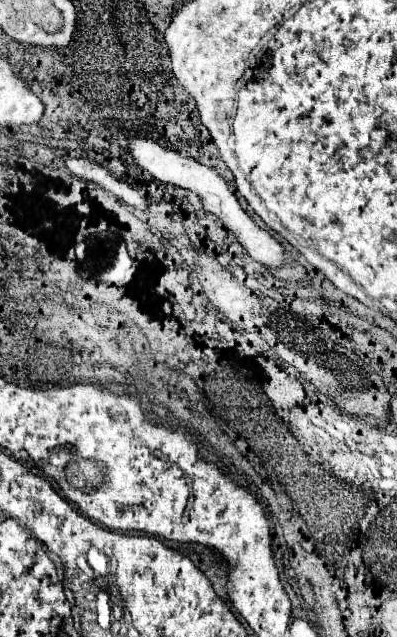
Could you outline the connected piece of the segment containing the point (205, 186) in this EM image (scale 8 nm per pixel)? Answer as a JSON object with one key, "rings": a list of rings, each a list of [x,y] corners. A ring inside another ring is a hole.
{"rings":[[[118,132],[118,134],[116,134],[116,140],[118,140],[118,144],[122,144],[124,148],[128,148],[130,154],[132,154],[132,158],[136,160],[136,164],[138,164],[142,170],[148,170],[156,180],[160,180],[160,182],[164,182],[164,184],[182,186],[182,188],[188,188],[188,190],[196,192],[196,194],[202,198],[204,210],[206,210],[206,212],[212,212],[212,214],[216,214],[216,216],[220,216],[222,222],[224,222],[224,226],[226,226],[226,230],[230,230],[230,232],[236,234],[236,240],[242,244],[242,248],[244,248],[256,262],[260,262],[260,264],[264,264],[264,266],[268,266],[268,268],[282,264],[286,252],[284,252],[284,248],[280,246],[280,242],[276,242],[266,230],[262,230],[262,228],[258,228],[258,226],[254,224],[254,220],[242,210],[242,206],[240,206],[238,200],[236,200],[236,196],[230,192],[228,184],[224,182],[224,178],[222,178],[216,170],[212,170],[212,168],[208,168],[208,166],[204,166],[204,164],[198,164],[198,162],[192,160],[192,158],[184,158],[182,154],[172,152],[172,150],[160,146],[160,144],[156,144],[156,142],[150,140],[150,138],[126,138],[126,134]]]}

